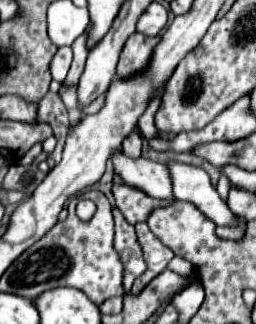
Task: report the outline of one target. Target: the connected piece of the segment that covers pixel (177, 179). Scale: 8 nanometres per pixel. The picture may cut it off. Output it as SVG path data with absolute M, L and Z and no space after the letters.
M168 161L166 167L170 171L174 199L196 205L216 225L238 227L238 217L228 209L226 201L222 201L202 167L184 165L178 161Z

